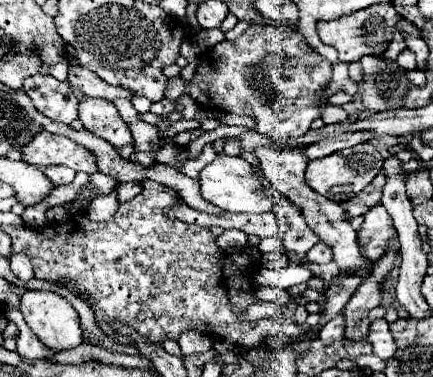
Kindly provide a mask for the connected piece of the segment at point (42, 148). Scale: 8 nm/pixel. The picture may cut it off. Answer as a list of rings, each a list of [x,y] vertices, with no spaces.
[[[44,130],[34,134],[34,138],[26,146],[22,146],[20,154],[24,162],[34,164],[38,168],[62,164],[76,172],[86,172],[86,174],[98,172],[96,158],[84,146],[72,142],[70,138],[50,134]]]

